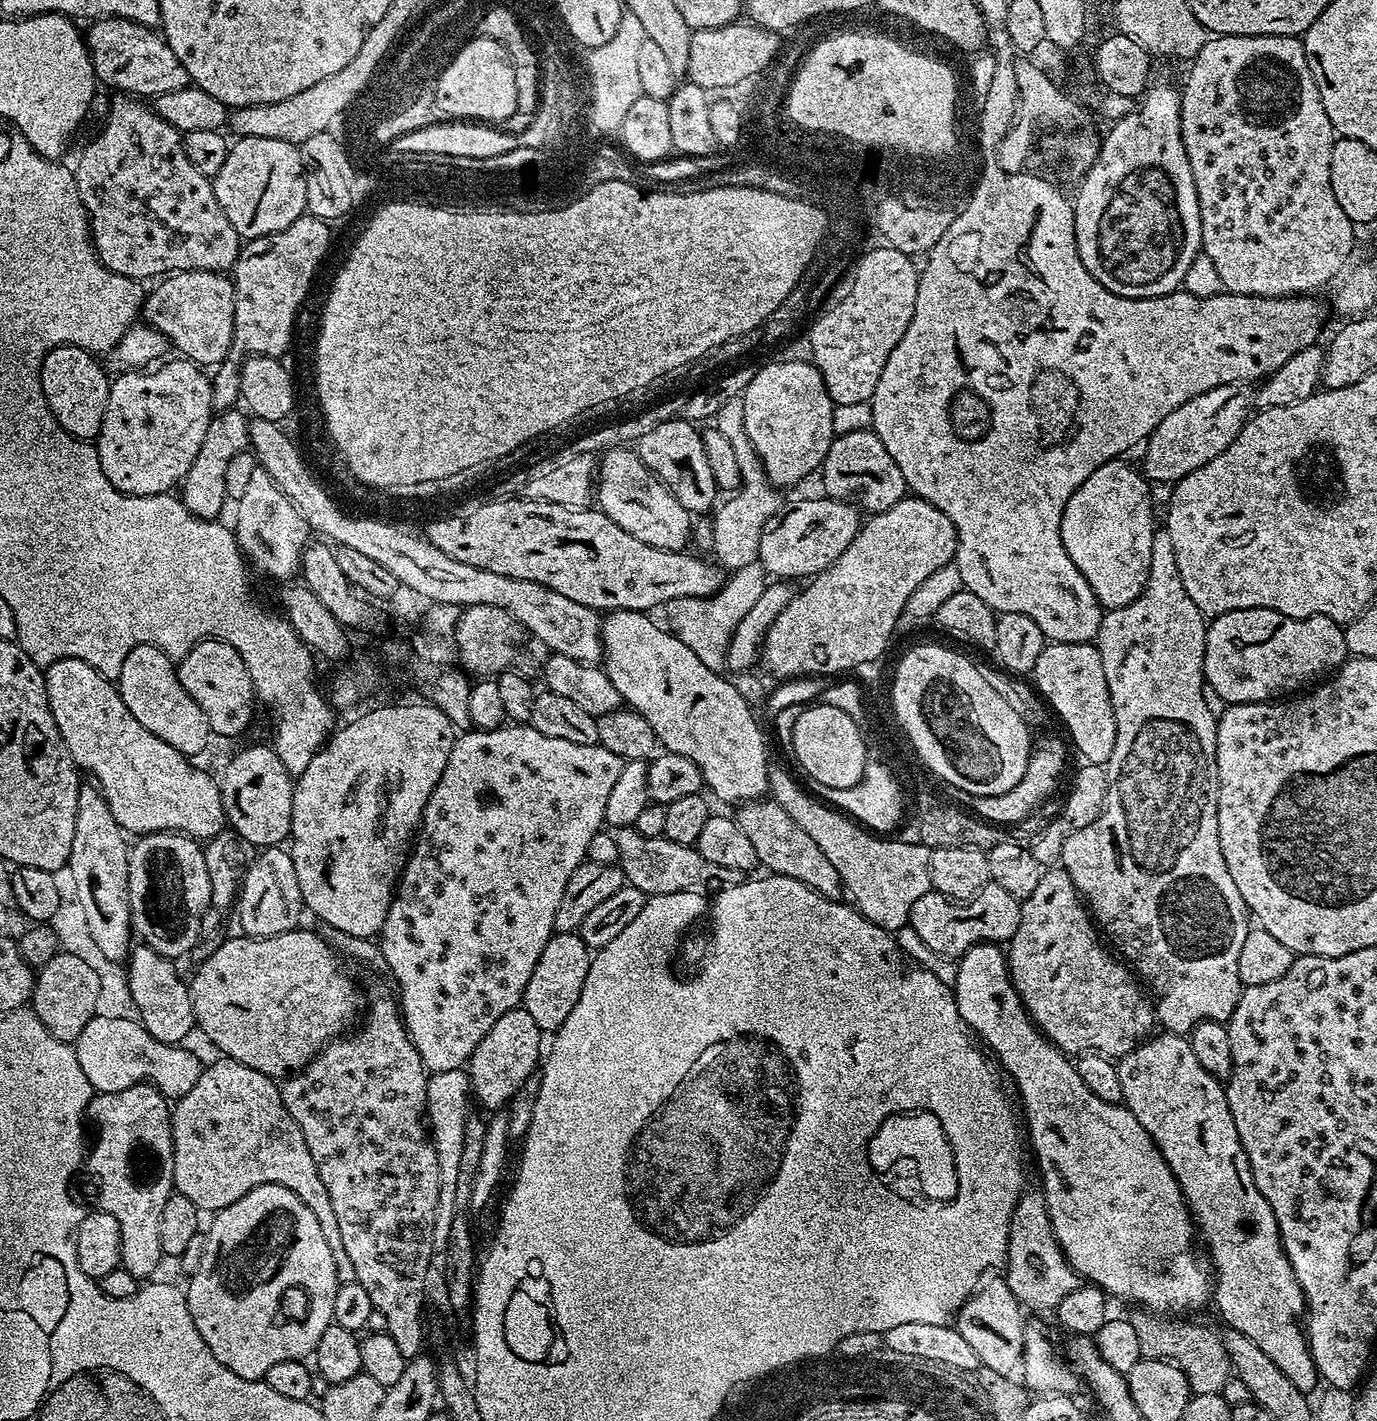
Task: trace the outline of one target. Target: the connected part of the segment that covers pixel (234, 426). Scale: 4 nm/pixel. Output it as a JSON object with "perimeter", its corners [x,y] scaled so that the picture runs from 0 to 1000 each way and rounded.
{"perimeter":[[[174,289],[157,290],[153,300],[150,303],[150,311],[147,311],[147,317],[144,317],[144,322],[141,322],[141,328],[132,338],[132,351],[137,360],[147,366],[156,366],[163,357],[163,352],[166,349],[166,329],[174,318],[181,315],[181,293]]]}

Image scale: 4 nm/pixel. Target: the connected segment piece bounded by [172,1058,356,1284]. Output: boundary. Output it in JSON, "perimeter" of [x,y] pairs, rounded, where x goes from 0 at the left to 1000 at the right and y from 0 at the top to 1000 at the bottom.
{"perimeter":[[[157,745],[147,752],[144,761],[138,768],[127,775],[125,780],[125,803],[126,804],[126,829],[127,838],[131,842],[138,843],[146,854],[156,854],[160,851],[173,846],[176,840],[184,837],[191,833],[204,833],[208,835],[231,857],[231,863],[234,863],[234,868],[237,868],[237,874],[240,877],[240,882],[243,882],[244,900],[247,904],[253,904],[259,901],[257,891],[254,889],[251,880],[248,880],[248,868],[245,868],[245,856],[243,854],[243,849],[240,847],[240,840],[237,840],[237,835],[234,835],[234,829],[231,829],[231,823],[228,821],[228,815],[225,815],[225,809],[222,809],[222,801],[219,801],[219,795],[216,795],[216,790],[211,787],[208,778],[203,772],[201,761],[197,757],[190,756],[182,750],[172,746]]]}

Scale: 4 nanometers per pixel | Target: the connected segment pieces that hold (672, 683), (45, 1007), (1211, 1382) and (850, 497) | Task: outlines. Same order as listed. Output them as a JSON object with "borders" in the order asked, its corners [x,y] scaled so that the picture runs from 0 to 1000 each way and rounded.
{"borders":[[[[447,429],[438,434],[436,448],[439,450],[437,469],[439,474],[443,480],[446,480],[455,498],[472,508],[472,514],[475,514],[480,527],[501,533],[501,536],[510,542],[513,557],[517,557],[521,562],[532,567],[553,562],[558,557],[559,537],[558,524],[546,502],[547,496],[534,485],[534,481],[528,475],[516,471],[500,455],[489,448],[484,441],[479,439],[479,442],[473,435],[467,431]]],[[[44,669],[25,685],[22,709],[39,730],[52,735],[70,714],[73,687],[70,682],[69,678],[60,677],[57,672]]],[[[824,919],[818,928],[826,937],[827,953],[832,957],[850,957],[856,961],[868,982],[883,981],[894,968],[894,960],[885,938],[861,928],[847,928]]],[[[627,301],[617,305],[607,307],[598,323],[598,332],[597,346],[599,350],[616,353],[630,362],[643,359],[658,348],[655,331],[652,331],[652,325],[649,325],[646,317],[643,317],[641,308],[635,303]]]]}

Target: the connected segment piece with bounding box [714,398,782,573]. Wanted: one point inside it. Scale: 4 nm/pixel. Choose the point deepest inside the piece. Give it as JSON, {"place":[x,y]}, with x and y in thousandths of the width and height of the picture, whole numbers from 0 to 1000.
{"place":[537,367]}

